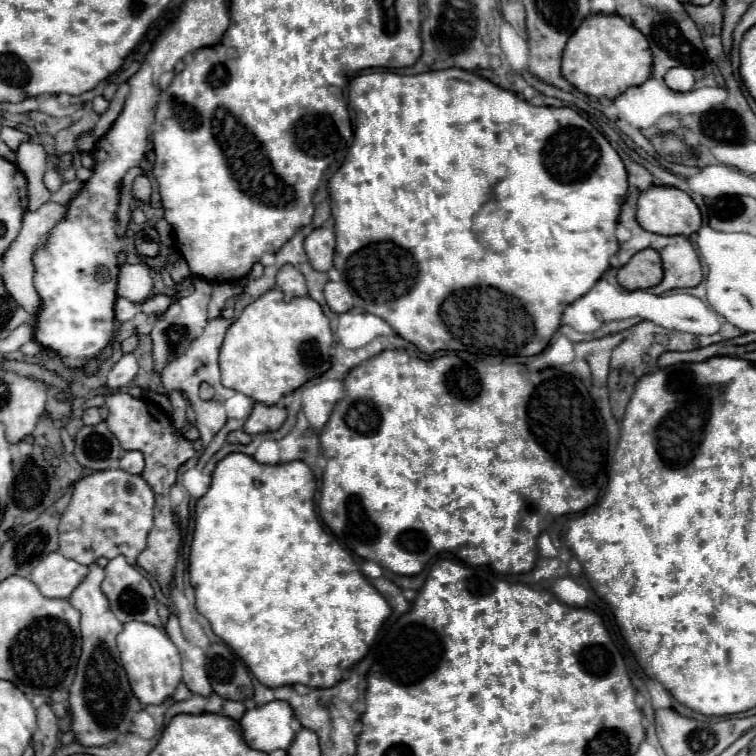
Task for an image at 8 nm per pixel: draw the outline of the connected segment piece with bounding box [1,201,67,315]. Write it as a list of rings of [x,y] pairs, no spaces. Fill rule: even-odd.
[[[51,201],[43,203],[37,211],[27,211],[27,213],[23,215],[23,227],[21,227],[17,239],[9,245],[9,249],[7,249],[5,255],[3,255],[3,267],[1,267],[3,285],[5,285],[7,293],[17,301],[17,305],[21,305],[21,307],[23,307],[25,311],[29,311],[31,315],[37,313],[39,303],[41,303],[41,301],[39,301],[39,295],[37,295],[37,291],[35,291],[35,287],[33,287],[33,273],[35,273],[35,269],[33,269],[33,263],[31,263],[31,255],[33,255],[33,251],[35,251],[39,245],[45,243],[49,231],[55,227],[55,223],[59,223],[59,221],[65,217],[65,211],[67,211],[65,205],[51,203]]]

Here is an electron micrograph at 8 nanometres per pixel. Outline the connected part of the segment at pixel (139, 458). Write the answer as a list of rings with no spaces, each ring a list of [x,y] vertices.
[[[127,451],[125,457],[121,457],[121,469],[127,473],[141,473],[143,471],[143,455],[139,451]]]

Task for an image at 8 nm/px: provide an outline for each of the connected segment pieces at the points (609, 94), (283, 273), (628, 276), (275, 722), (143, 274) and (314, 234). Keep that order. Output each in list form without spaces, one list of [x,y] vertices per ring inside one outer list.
[[[591,15],[569,37],[561,73],[581,93],[591,97],[615,99],[629,87],[641,85],[651,77],[651,49],[643,33],[619,15]]]
[[[283,265],[279,269],[279,273],[277,273],[277,287],[283,291],[285,301],[291,301],[293,297],[307,295],[305,277],[293,265]]]
[[[643,249],[617,271],[617,281],[627,291],[655,287],[663,279],[663,265],[655,249]]]
[[[285,701],[249,707],[239,723],[247,745],[265,753],[287,749],[295,739],[295,715]]]
[[[144,263],[128,264],[121,266],[118,282],[117,295],[125,297],[133,303],[143,303],[149,299],[153,289],[153,280],[150,268]]]
[[[325,227],[313,229],[305,237],[305,253],[309,263],[317,271],[329,271],[333,267],[333,253],[335,253],[335,233]]]

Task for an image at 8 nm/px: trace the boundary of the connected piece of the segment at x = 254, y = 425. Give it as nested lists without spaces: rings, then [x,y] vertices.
[[[257,403],[253,407],[253,413],[249,415],[249,419],[245,421],[245,433],[249,435],[257,435],[257,433],[267,433],[267,431],[277,431],[283,421],[287,417],[287,409],[279,407],[279,405],[261,405]]]

